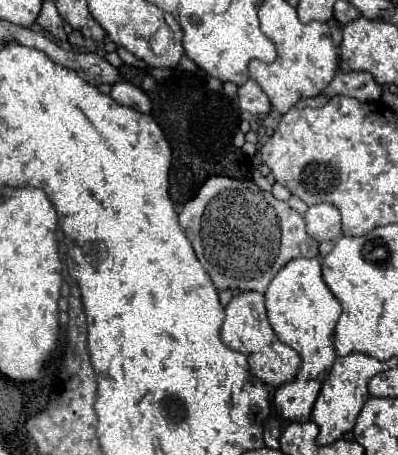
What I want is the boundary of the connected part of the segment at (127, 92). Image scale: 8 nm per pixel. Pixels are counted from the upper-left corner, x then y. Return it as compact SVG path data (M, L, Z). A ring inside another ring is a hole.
M117 82L113 84L111 88L111 98L121 104L121 106L129 106L137 112L143 112L143 114L149 114L149 108L151 108L151 102L147 98L145 92L141 92L137 86L129 84L129 82Z

